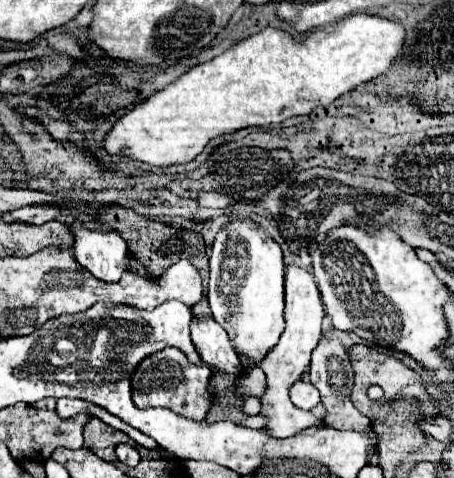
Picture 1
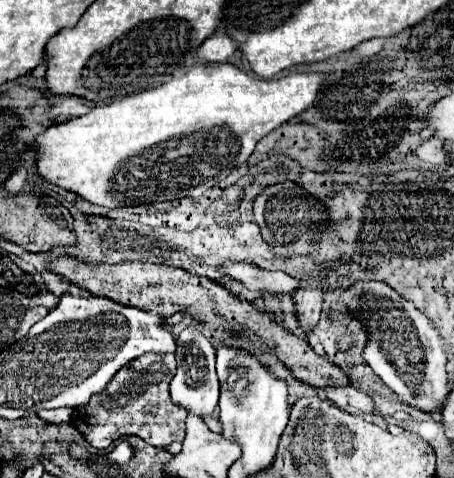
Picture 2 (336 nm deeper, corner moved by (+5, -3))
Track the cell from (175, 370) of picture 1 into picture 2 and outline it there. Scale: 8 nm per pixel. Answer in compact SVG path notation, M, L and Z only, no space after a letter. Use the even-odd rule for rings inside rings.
M148 353L140 355L128 367L122 367L108 383L104 391L92 395L86 407L76 407L72 413L72 425L84 435L84 439L98 451L110 447L120 437L136 435L148 445L166 447L186 437L184 421L186 415L176 407L168 395L168 383L176 373L174 355Z

